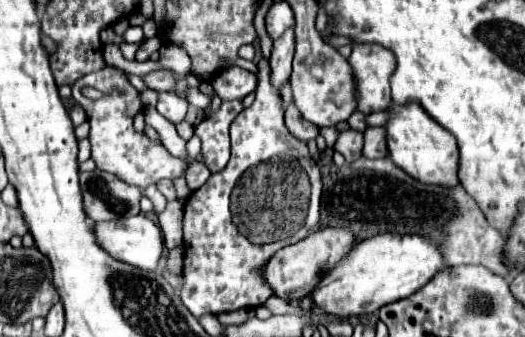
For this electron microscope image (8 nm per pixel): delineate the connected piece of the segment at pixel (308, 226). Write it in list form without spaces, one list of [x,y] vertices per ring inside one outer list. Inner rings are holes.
[[[260,60],[258,64],[258,88],[256,100],[250,108],[242,110],[232,126],[232,156],[228,166],[212,174],[204,186],[190,194],[184,206],[184,286],[180,290],[182,304],[196,316],[204,314],[222,314],[240,308],[256,308],[272,296],[272,290],[264,282],[258,268],[268,262],[280,248],[294,244],[308,236],[310,230],[318,224],[320,218],[320,196],[322,196],[322,180],[320,168],[316,160],[310,156],[304,142],[294,138],[284,124],[282,96],[280,90],[274,90],[270,82],[270,64],[268,60]]]

